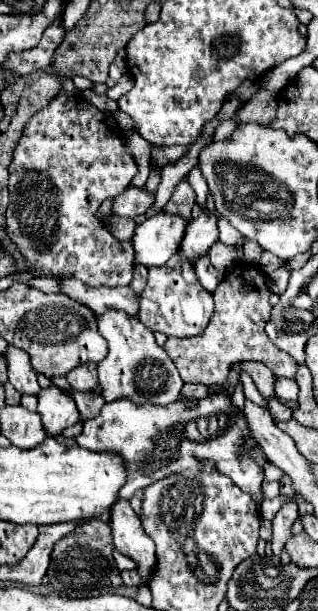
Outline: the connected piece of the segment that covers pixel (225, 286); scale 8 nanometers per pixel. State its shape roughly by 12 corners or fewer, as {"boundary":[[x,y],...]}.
{"boundary":[[221,281],[193,339],[169,337],[183,383],[219,387],[237,361],[275,377],[297,363],[269,341],[267,281]]}

